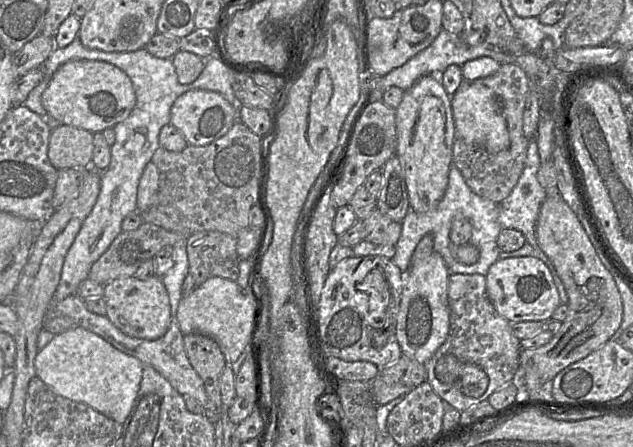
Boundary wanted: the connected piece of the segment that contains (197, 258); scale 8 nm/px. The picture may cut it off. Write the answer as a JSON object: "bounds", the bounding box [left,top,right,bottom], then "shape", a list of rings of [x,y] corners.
{"bounds":[187,231,240,287],"shape":[[[201,231],[187,237],[189,274],[196,287],[210,277],[236,282],[240,273],[236,248],[237,238],[218,231]]]}

